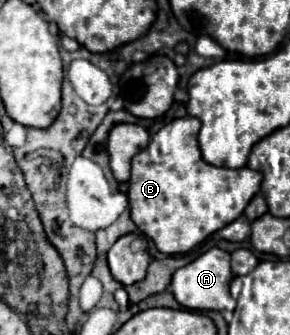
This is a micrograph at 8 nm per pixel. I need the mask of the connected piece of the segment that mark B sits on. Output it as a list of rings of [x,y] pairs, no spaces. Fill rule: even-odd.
[[[176,118],[156,132],[152,142],[132,160],[128,190],[132,222],[152,238],[156,248],[164,254],[184,254],[192,250],[210,234],[234,222],[260,192],[260,172],[248,166],[232,170],[204,162],[196,142],[198,130],[198,118]]]

